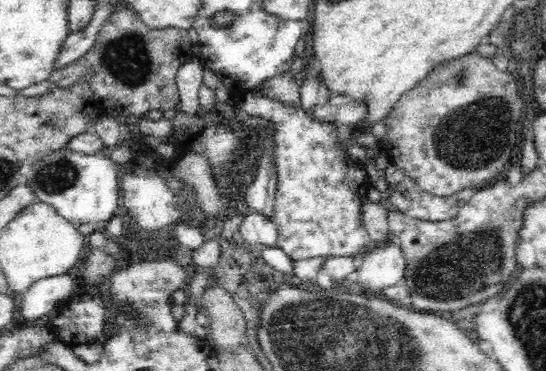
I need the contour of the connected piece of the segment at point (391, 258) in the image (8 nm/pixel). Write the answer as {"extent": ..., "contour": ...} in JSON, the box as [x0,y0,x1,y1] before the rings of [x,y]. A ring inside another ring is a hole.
{"extent":[357,241,405,294],"contour":[[[383,241],[379,247],[364,251],[363,261],[357,267],[359,284],[368,294],[379,294],[387,287],[404,281],[405,256],[401,247],[393,241]]]}

